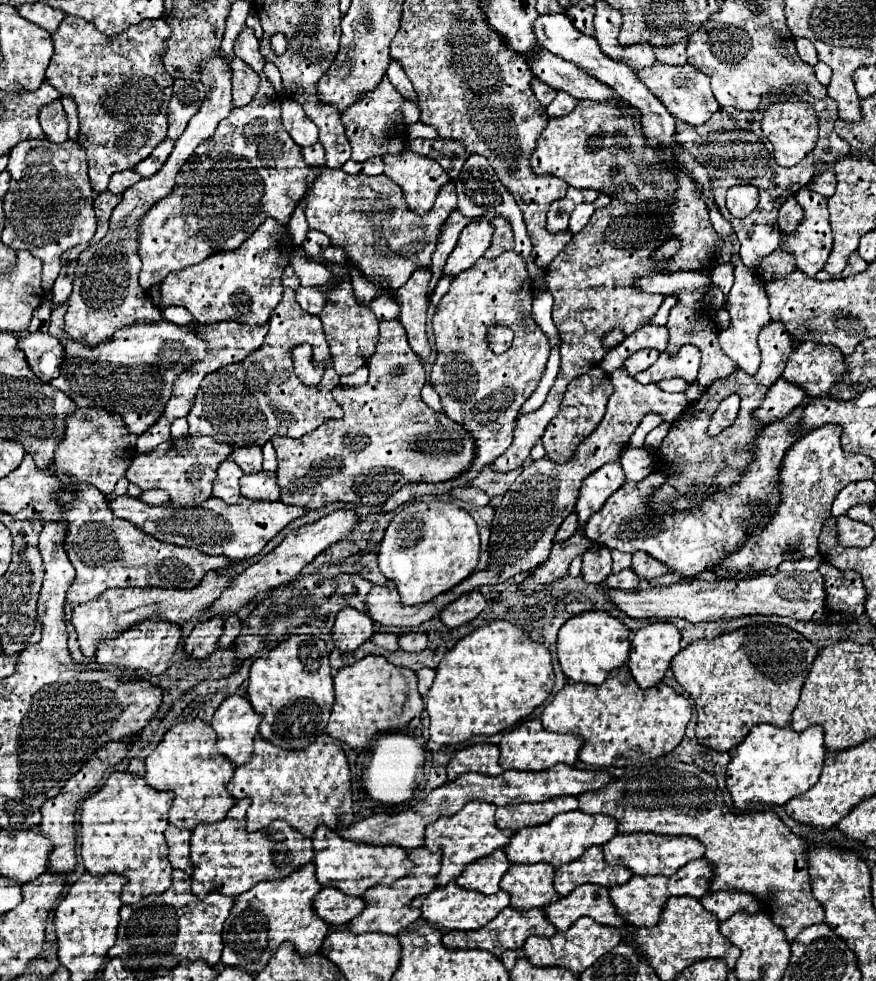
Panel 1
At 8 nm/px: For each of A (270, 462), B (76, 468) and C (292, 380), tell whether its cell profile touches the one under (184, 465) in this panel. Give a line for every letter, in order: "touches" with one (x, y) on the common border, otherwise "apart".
A: apart
B: touches (129, 464)
C: touches (213, 439)

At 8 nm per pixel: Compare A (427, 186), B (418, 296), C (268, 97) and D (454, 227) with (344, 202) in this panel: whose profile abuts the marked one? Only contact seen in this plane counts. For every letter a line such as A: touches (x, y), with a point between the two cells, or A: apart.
A: touches (405, 198)
B: touches (410, 276)
C: touches (307, 189)
D: touches (437, 237)

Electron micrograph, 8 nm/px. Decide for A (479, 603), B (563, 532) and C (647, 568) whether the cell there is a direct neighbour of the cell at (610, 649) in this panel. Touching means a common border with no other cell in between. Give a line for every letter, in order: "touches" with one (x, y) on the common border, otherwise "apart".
A: apart
B: apart
C: apart

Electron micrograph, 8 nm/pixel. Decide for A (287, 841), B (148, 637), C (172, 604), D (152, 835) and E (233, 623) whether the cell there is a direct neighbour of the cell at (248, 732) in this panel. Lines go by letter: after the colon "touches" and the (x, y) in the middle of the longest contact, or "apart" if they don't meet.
A: apart
B: apart
C: apart
D: apart
E: apart

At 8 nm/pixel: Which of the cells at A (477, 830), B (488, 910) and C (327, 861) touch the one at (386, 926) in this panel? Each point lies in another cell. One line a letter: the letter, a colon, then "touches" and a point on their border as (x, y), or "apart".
A: touches (441, 860)
B: touches (426, 893)
C: touches (396, 879)

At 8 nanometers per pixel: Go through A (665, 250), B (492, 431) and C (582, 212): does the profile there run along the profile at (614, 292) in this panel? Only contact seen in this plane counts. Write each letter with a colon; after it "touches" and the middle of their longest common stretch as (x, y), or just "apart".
A: touches (661, 245)
B: touches (511, 442)
C: touches (586, 223)

